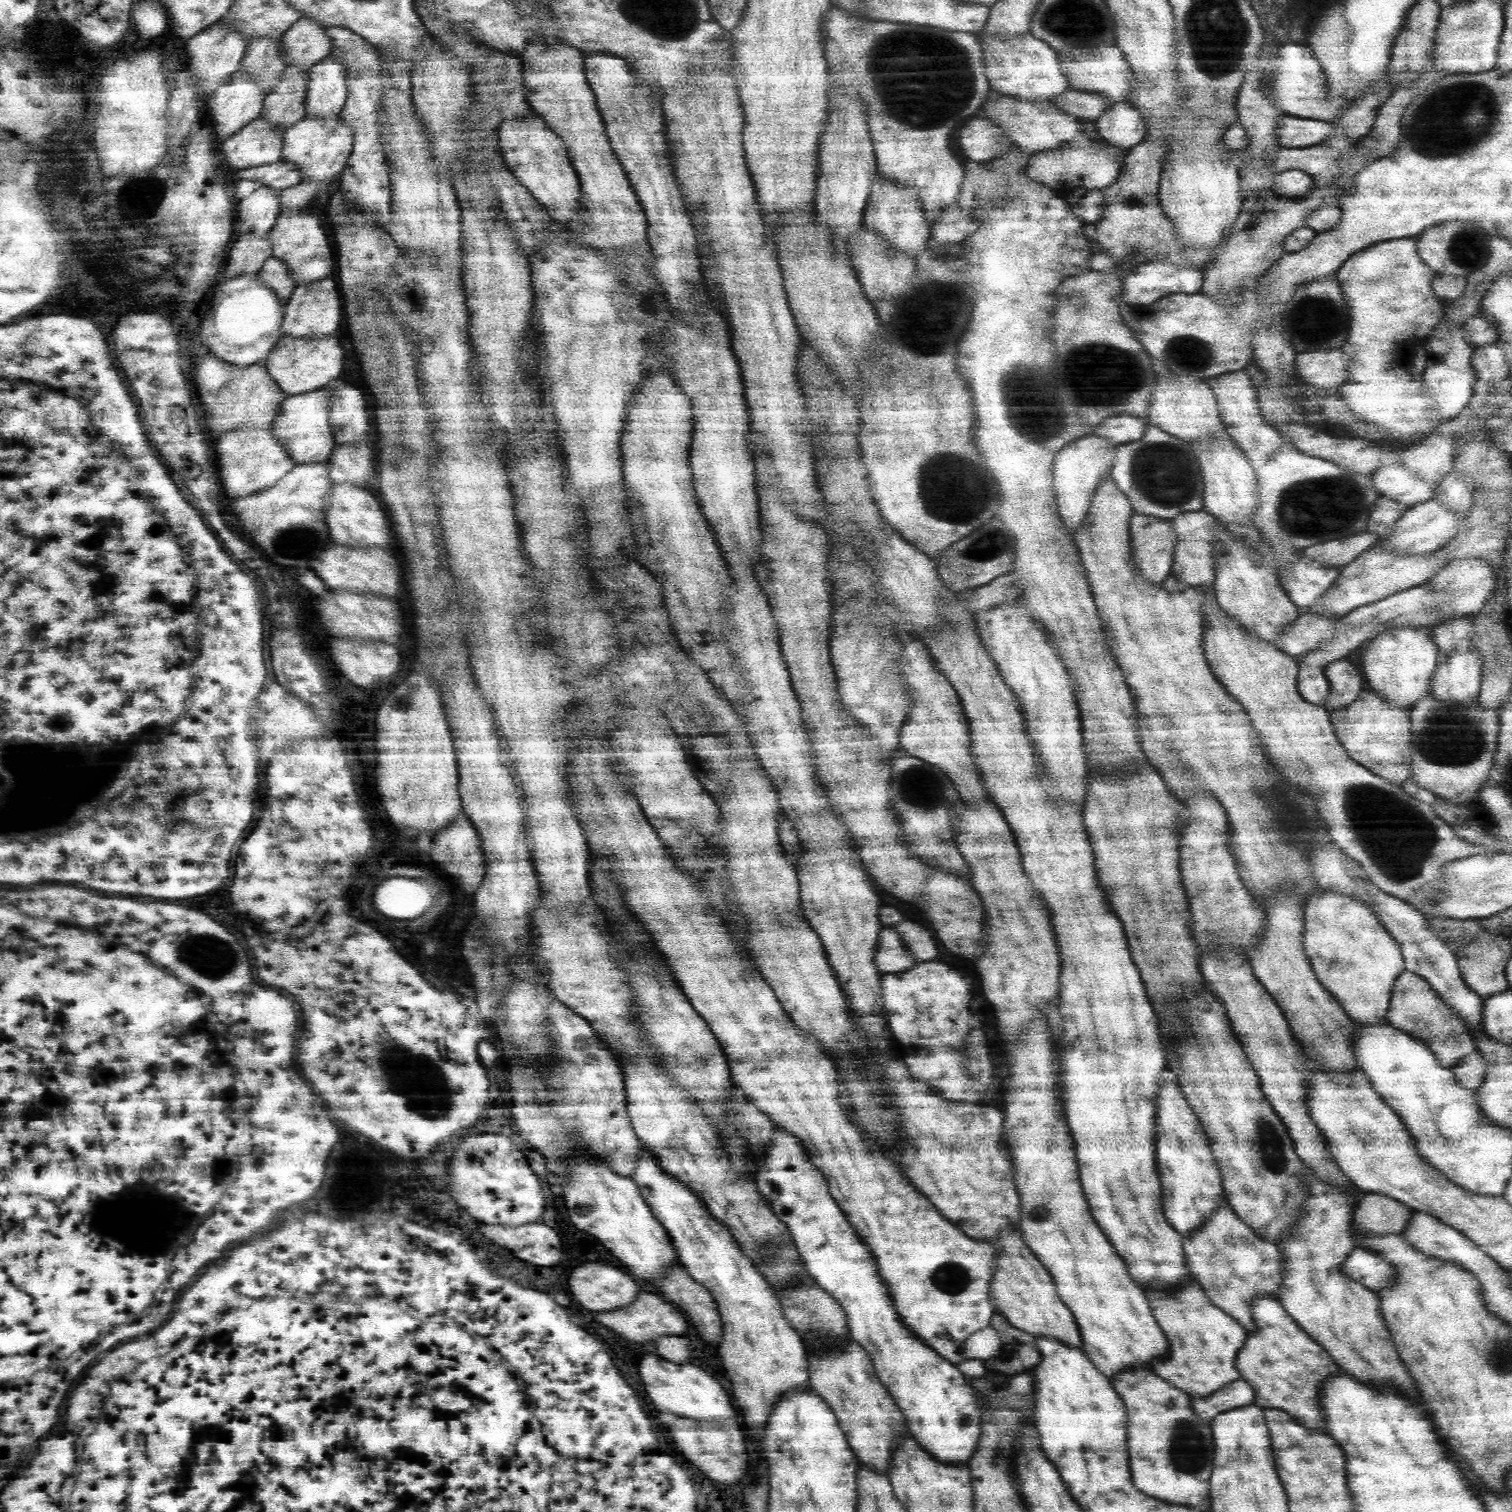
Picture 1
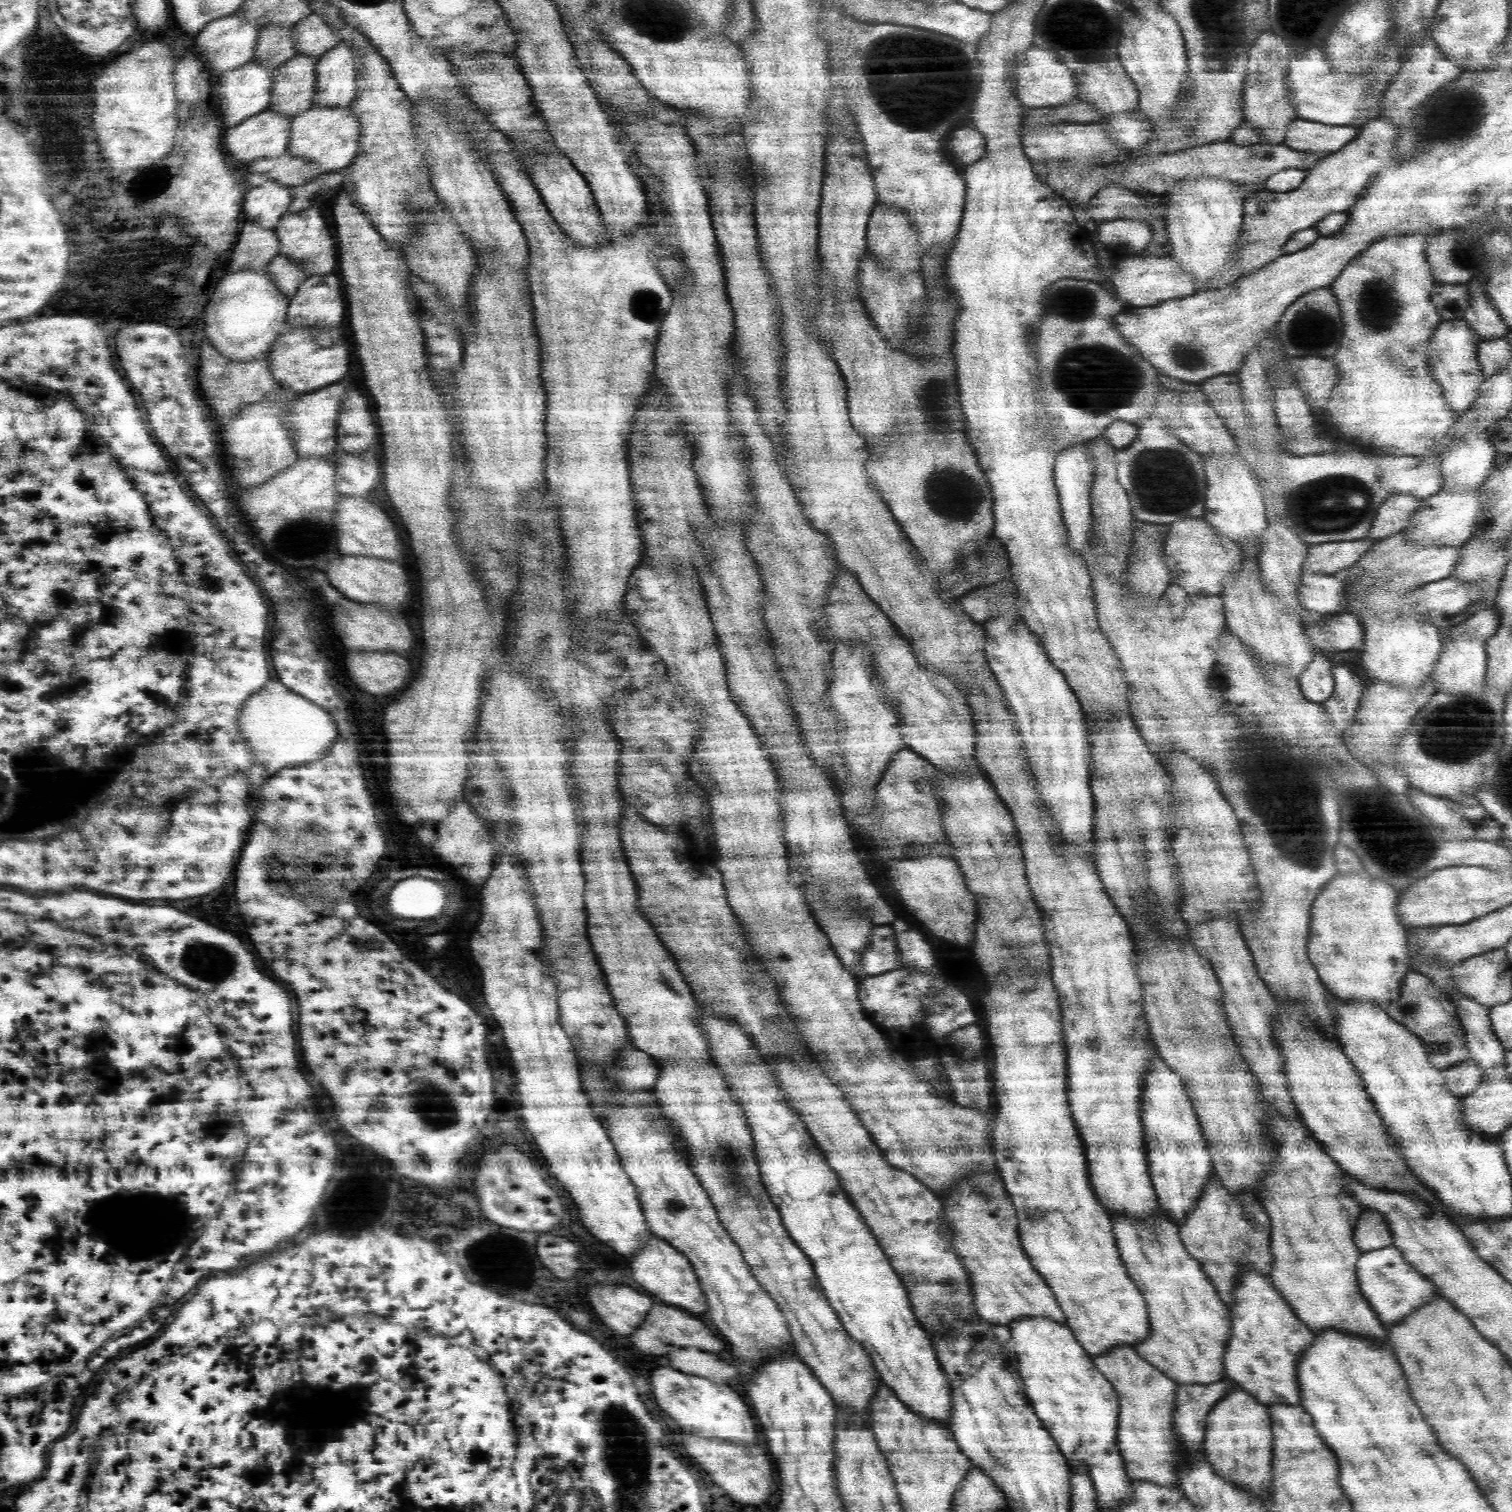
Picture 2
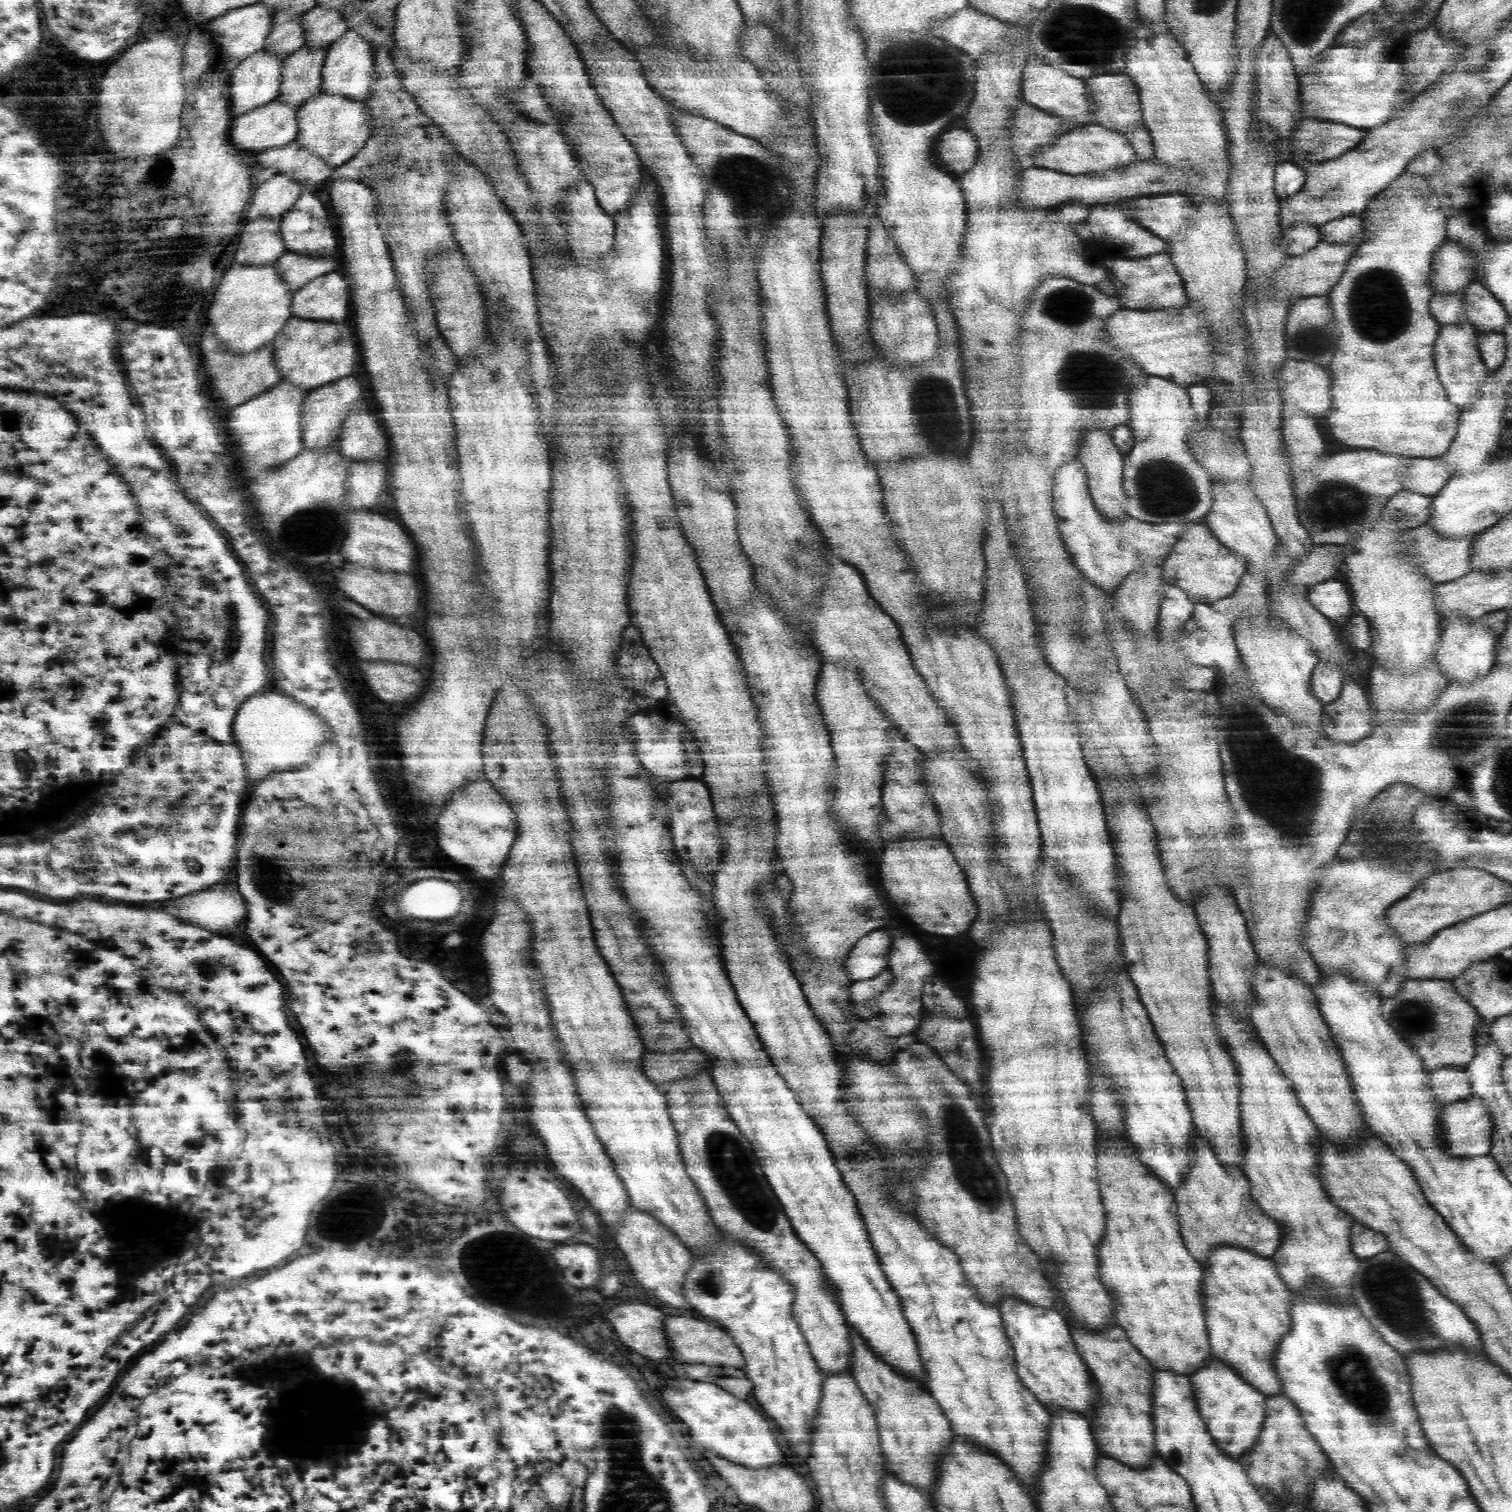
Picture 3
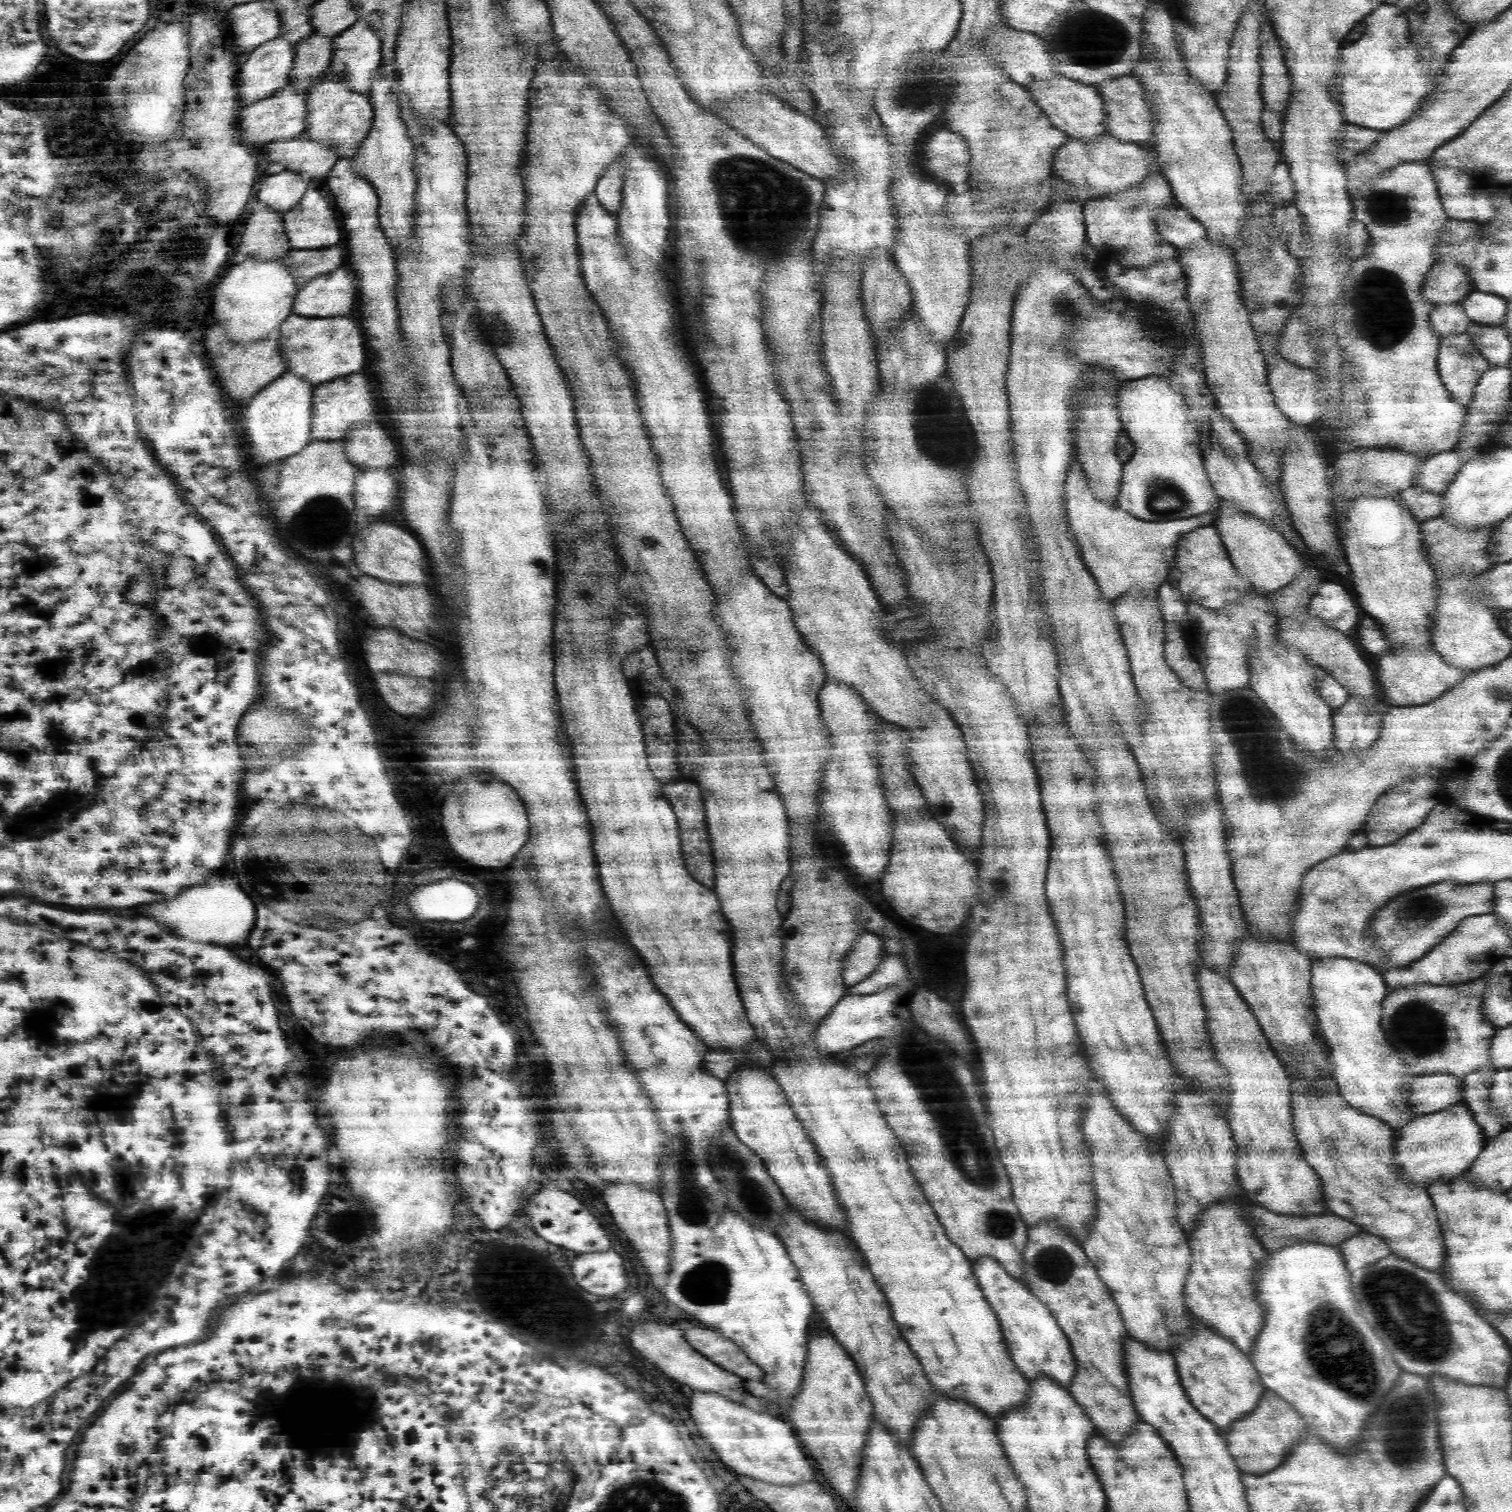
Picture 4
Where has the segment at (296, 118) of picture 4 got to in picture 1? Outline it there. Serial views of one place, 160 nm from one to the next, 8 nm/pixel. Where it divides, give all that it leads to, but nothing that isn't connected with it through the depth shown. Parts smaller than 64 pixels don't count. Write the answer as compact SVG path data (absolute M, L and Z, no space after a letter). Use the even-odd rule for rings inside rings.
M255 118L238 132L224 139L222 150L226 164L232 168L248 168L272 164L282 159L282 129Z

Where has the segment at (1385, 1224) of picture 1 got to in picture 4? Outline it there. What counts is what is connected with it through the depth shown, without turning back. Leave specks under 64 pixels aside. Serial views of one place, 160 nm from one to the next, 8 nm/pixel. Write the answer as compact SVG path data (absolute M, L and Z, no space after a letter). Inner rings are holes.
M1360 1230L1358 1235L1352 1235L1350 1239L1338 1246L1338 1249L1342 1252L1347 1270L1351 1274L1393 1255L1386 1242L1364 1230Z

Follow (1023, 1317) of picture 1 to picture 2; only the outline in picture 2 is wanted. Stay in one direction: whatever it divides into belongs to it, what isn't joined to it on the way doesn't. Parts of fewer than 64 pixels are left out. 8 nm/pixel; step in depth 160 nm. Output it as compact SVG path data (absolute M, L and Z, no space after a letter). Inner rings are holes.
M970 1174L954 1194L943 1198L943 1218L952 1233L952 1251L959 1256L974 1296L976 1312L995 1325L1009 1326L1022 1317L1048 1317L1066 1324L1053 1290L1030 1263L1019 1238L1017 1212L996 1174Z

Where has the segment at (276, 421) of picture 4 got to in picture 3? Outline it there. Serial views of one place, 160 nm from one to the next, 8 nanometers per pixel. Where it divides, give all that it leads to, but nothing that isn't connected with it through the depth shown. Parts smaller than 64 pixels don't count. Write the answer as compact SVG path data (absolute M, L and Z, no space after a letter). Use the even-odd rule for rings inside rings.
M287 382L278 383L278 386L274 386L274 390L268 390L266 394L260 394L258 398L252 397L250 402L234 408L230 412L230 418L228 418L228 430L230 430L230 438L240 446L240 450L244 452L246 456L246 462L242 466L244 474L248 478L256 478L260 476L262 472L268 472L268 470L274 470L274 466L282 466L284 462L288 462L290 458L298 456L303 451L302 446L302 402L307 395L308 390L300 390L296 386Z

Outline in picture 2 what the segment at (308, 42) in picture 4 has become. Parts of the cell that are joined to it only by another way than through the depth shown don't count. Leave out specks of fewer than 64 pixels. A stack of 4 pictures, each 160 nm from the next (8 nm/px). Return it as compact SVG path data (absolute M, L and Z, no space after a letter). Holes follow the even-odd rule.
M297 54L273 70L269 109L296 117L313 105L317 58Z

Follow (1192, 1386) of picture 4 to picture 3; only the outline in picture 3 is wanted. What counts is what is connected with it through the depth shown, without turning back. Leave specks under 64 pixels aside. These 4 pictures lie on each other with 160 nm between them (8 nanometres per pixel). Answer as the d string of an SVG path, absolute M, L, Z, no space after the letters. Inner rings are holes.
M1213 1354L1208 1365L1197 1371L1189 1379L1193 1383L1197 1409L1206 1423L1208 1433L1226 1456L1240 1461L1257 1444L1256 1440L1263 1431L1268 1396L1240 1378L1239 1374L1234 1374L1234 1369L1230 1370L1224 1361L1218 1362Z

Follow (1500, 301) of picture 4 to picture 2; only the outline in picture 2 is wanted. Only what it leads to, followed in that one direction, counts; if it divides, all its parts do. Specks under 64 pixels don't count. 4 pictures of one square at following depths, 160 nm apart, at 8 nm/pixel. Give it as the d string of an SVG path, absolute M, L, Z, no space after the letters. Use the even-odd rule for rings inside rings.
M1482 292L1480 296L1471 295L1466 320L1479 338L1502 338L1510 331L1509 325L1489 302L1486 292Z

